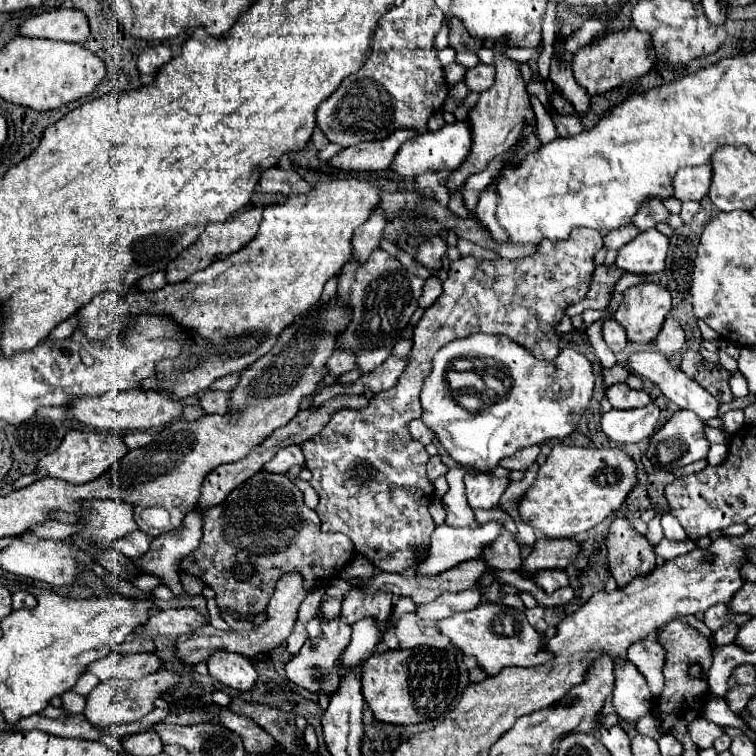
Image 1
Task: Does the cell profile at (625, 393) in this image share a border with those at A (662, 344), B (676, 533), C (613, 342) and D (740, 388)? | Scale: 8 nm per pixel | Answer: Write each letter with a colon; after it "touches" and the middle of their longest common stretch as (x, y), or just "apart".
A: apart
B: apart
C: apart
D: apart

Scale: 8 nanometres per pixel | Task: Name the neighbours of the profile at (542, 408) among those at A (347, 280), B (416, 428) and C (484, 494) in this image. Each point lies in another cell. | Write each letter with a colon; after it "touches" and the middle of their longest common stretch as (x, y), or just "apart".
A: apart
B: touches (429, 426)
C: touches (481, 472)

